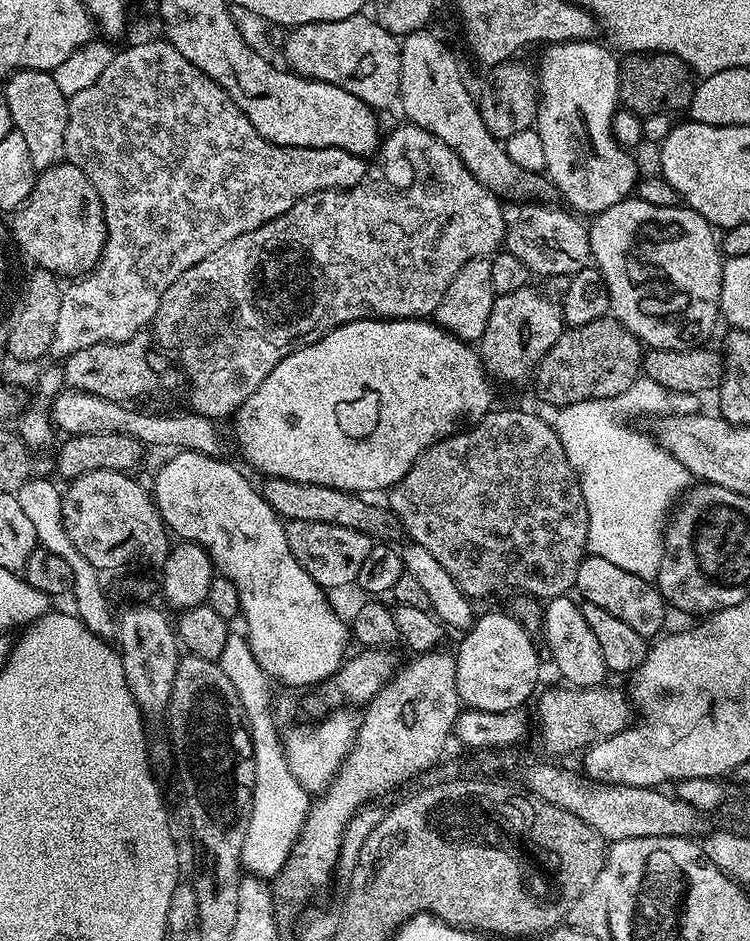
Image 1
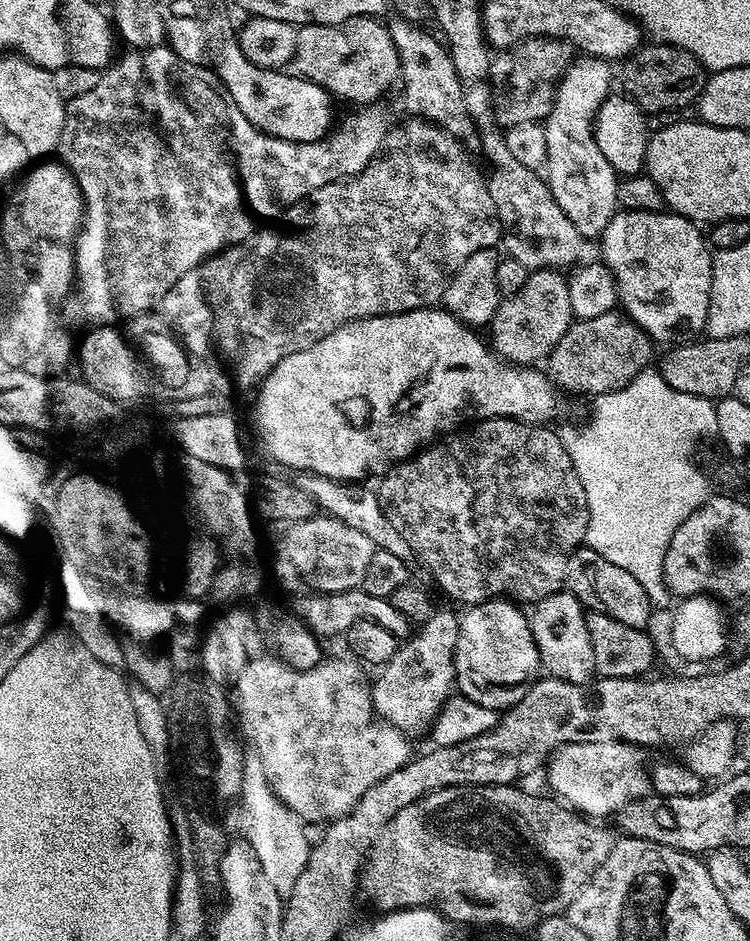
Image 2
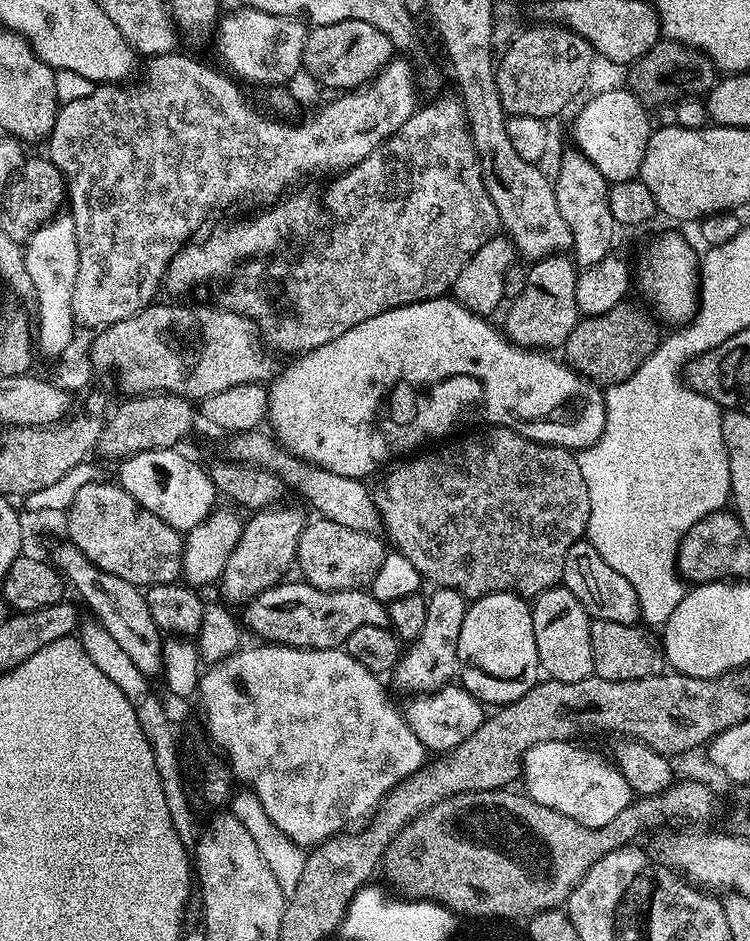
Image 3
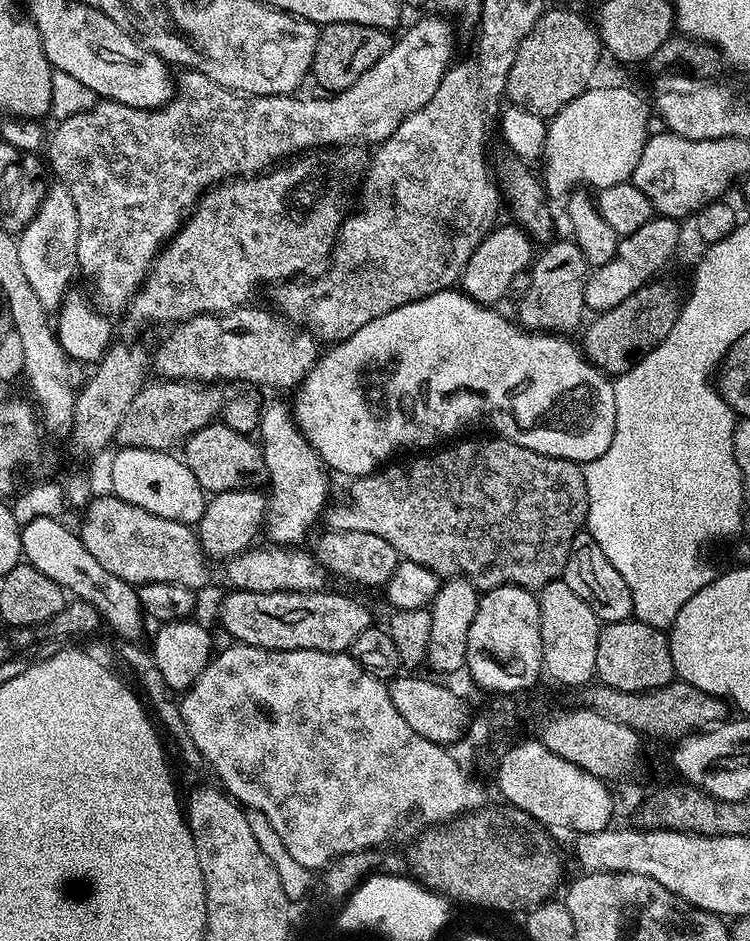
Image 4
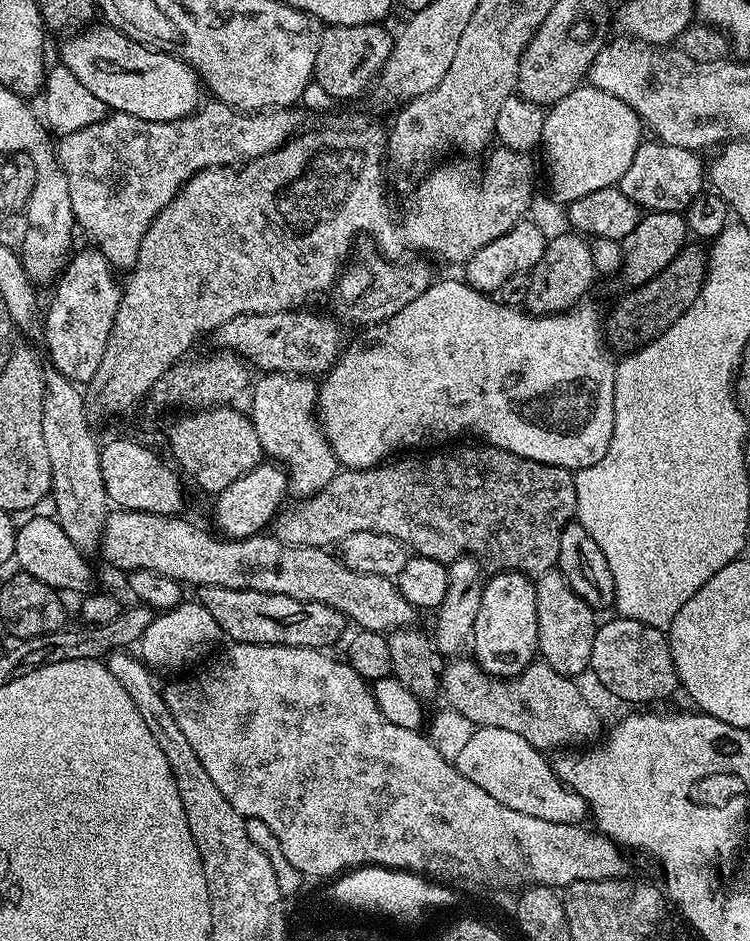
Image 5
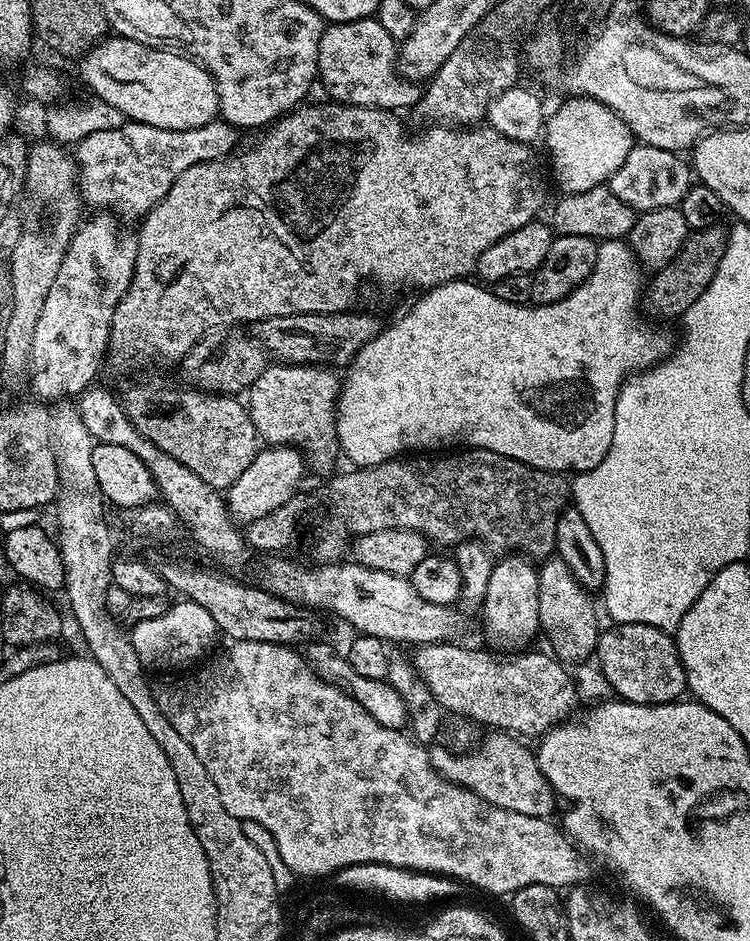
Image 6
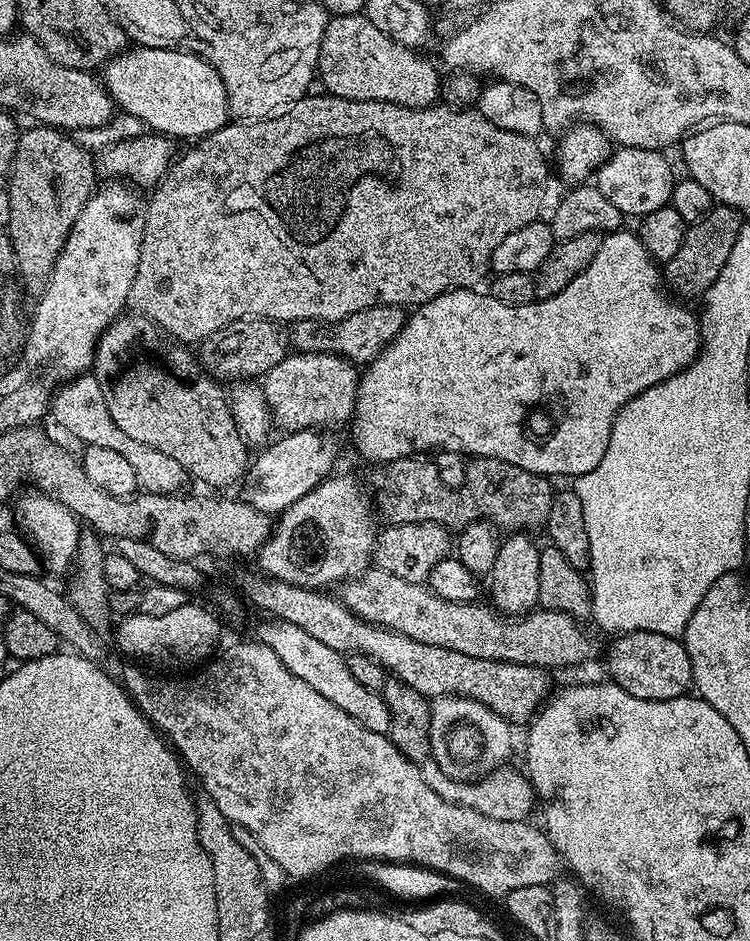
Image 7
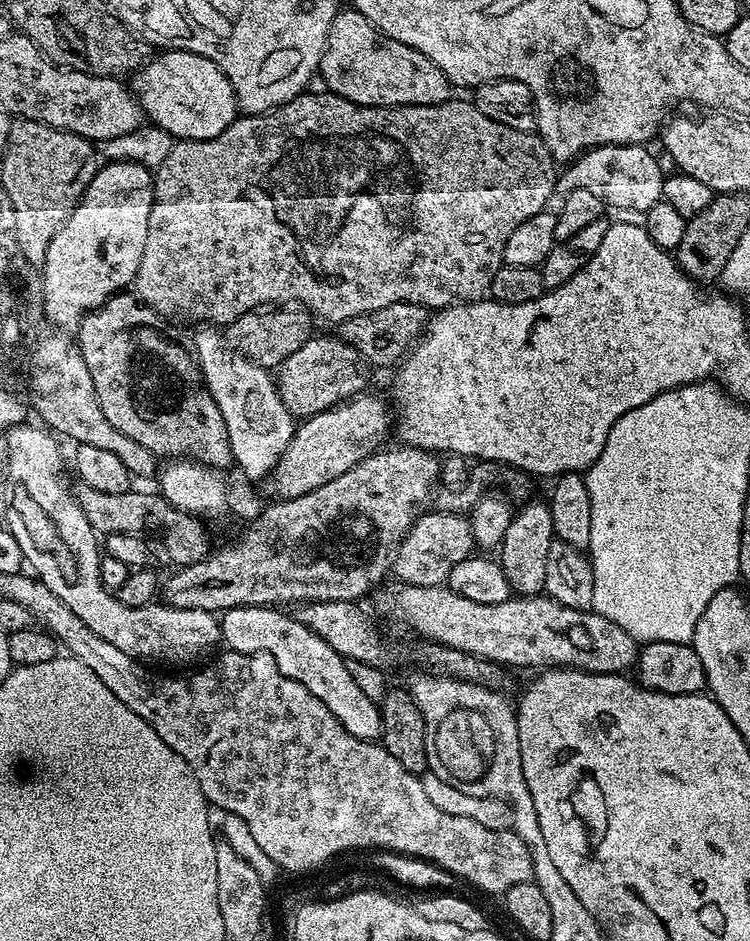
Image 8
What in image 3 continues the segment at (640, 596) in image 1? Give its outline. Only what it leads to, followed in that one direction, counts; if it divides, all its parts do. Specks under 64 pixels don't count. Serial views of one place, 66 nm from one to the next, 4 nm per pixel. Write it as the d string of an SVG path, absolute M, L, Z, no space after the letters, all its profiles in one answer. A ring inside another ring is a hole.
M581 538L566 550L566 562L564 563L563 587L568 588L578 602L589 614L592 620L605 620L606 622L622 622L623 624L634 624L640 620L640 603L638 594L587 538Z

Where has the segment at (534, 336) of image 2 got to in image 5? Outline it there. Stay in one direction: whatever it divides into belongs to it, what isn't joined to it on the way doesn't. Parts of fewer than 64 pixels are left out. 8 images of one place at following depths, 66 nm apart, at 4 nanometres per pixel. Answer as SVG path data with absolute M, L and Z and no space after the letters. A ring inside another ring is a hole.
M564 230L561 236L549 239L542 258L538 258L532 271L528 273L530 290L526 290L526 302L523 307L534 316L556 316L559 312L577 307L580 300L592 288L598 279L596 263L592 257L591 243L583 235L572 230Z

